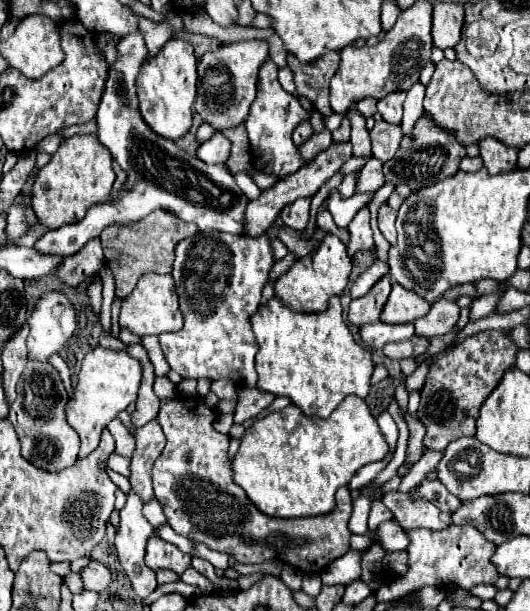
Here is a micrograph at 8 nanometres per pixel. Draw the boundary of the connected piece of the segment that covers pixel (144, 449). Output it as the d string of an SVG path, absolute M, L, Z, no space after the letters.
M150 420L142 428L136 430L136 450L132 456L132 474L130 474L130 484L134 492L148 502L154 492L152 492L152 466L162 454L162 446L166 444L166 436L162 434L162 426L158 426L158 420Z

